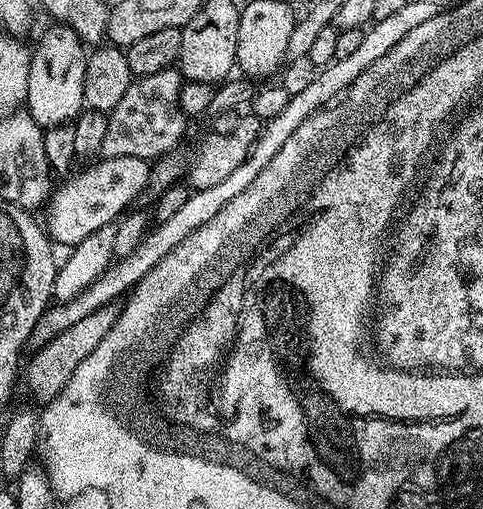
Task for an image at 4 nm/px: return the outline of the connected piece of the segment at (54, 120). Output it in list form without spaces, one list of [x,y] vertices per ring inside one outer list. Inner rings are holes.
[[[53,24],[53,27],[42,36],[37,42],[37,47],[32,47],[31,57],[29,59],[29,75],[27,76],[27,96],[25,103],[29,111],[29,115],[38,122],[43,128],[50,126],[63,126],[72,123],[79,114],[81,114],[85,101],[83,100],[83,76],[85,75],[85,60],[87,57],[86,47],[83,45],[81,38],[67,25]]]

